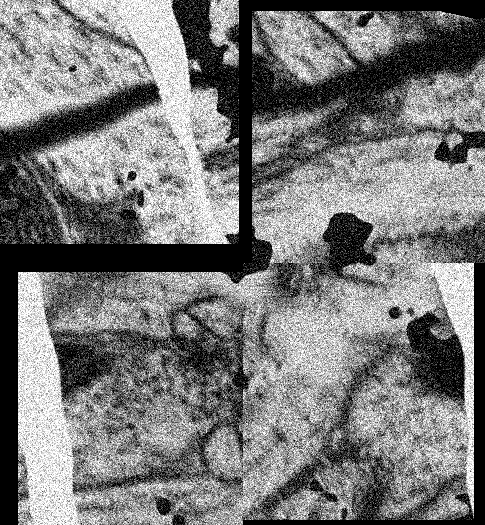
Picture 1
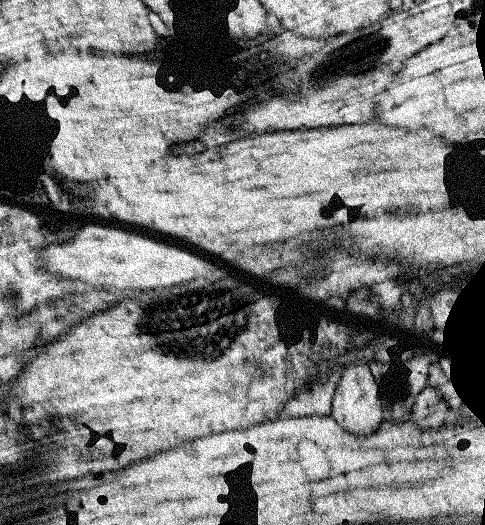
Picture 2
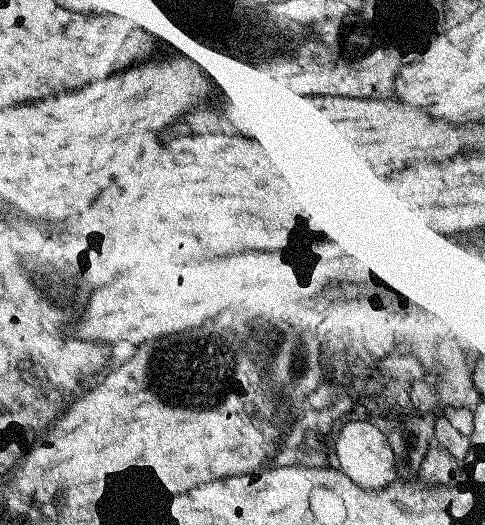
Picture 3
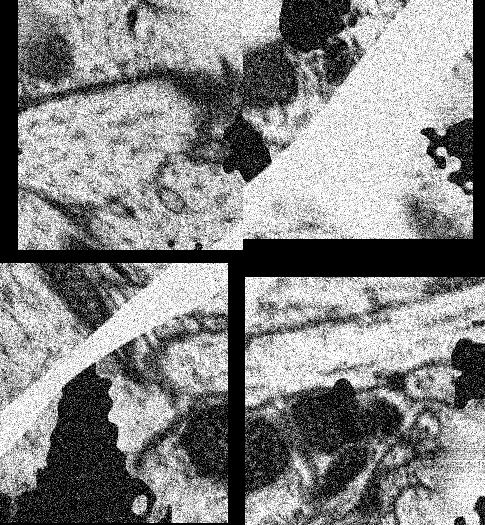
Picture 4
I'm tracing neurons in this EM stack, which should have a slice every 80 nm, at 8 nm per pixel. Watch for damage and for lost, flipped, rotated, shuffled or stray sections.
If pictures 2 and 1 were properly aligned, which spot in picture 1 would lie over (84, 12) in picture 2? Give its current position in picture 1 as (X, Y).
(87, 82)

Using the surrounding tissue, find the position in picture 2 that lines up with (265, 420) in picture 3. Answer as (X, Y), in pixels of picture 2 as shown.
(267, 371)

